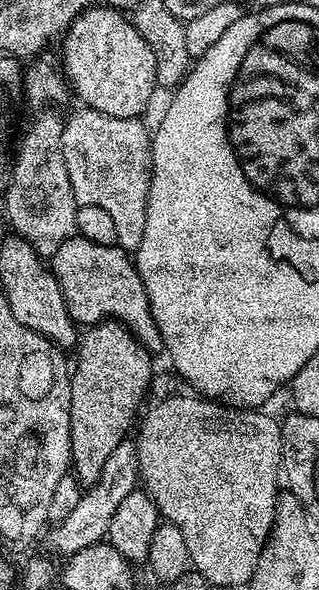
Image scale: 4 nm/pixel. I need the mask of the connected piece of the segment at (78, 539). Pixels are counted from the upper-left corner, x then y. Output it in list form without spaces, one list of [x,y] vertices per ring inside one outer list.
[[[126,440],[119,444],[119,448],[115,448],[115,452],[111,452],[111,456],[107,456],[107,464],[103,464],[101,478],[96,486],[82,493],[79,504],[75,504],[73,511],[68,513],[67,520],[56,523],[48,531],[49,546],[54,550],[52,553],[68,556],[79,552],[79,548],[91,548],[95,543],[102,541],[108,535],[111,516],[115,516],[115,508],[119,508],[119,504],[123,504],[123,500],[127,500],[129,493],[138,489],[138,486],[137,443]]]

